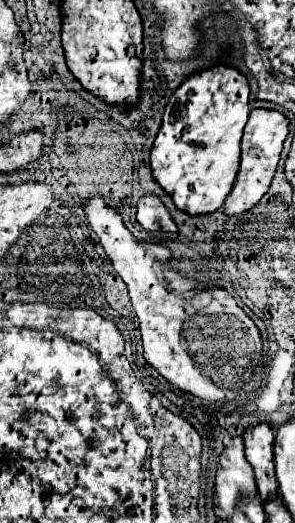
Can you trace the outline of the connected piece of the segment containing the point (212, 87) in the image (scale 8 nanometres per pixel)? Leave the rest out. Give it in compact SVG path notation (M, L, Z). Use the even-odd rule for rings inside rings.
M223 64L189 76L181 84L181 88L177 88L177 92L171 96L163 114L163 124L151 150L151 174L155 182L171 196L173 204L181 212L187 212L189 216L213 214L223 206L225 198L229 196L233 182L237 178L241 154L239 144L249 116L247 98L249 98L247 78L239 70Z

